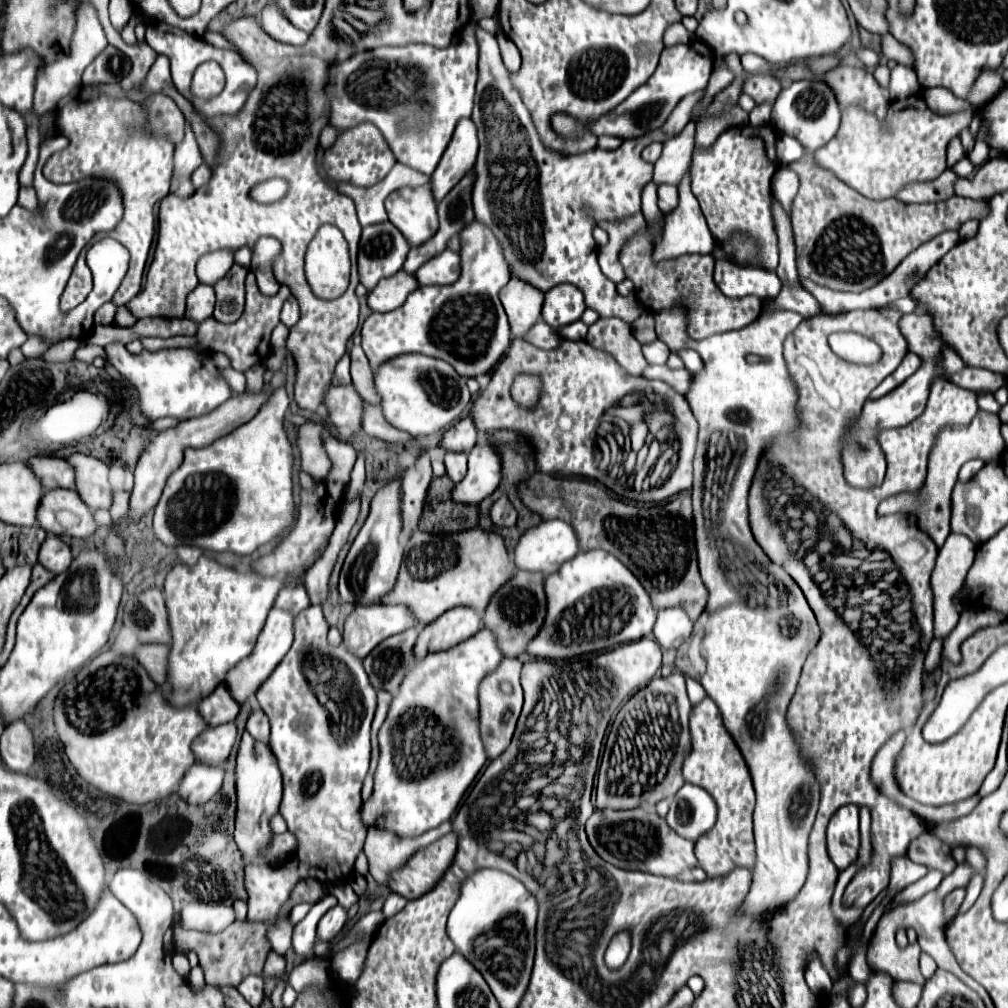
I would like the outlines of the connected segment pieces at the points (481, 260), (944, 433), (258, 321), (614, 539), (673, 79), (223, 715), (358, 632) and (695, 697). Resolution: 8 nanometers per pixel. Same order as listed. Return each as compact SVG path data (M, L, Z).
M478 222L466 226L460 238L462 274L454 284L420 286L398 310L386 314L374 312L366 318L362 326L362 350L370 360L372 372L378 372L378 366L388 362L388 358L416 352L442 358L464 378L476 378L488 374L510 346L510 328L498 298L498 292L510 280L502 248L494 240L494 234Z
M978 410L970 424L966 426L944 426L938 436L936 442L930 450L928 456L928 478L922 490L918 490L918 494L896 494L886 498L880 506L878 506L878 514L894 514L894 512L912 512L918 516L918 522L922 526L922 530L926 530L930 534L930 538L934 542L938 542L938 548L944 544L944 540L950 534L950 514L952 514L952 488L958 480L958 470L964 462L972 460L972 458L982 458L986 462L998 460L1002 450L1006 448L1002 442L1002 434L1000 434L1000 418L996 414Z
M249 270L245 280L246 301L244 314L236 324L223 324L212 318L199 323L198 340L202 350L212 350L212 352L222 352L232 360L232 368L238 372L246 372L252 364L264 360L268 356L268 344L270 344L270 332L272 328L280 322L280 312L286 302L286 298L292 296L290 288L280 288L276 296L264 296L258 290L255 274Z
M536 472L534 478L520 484L520 498L544 520L562 518L570 522L578 534L580 550L588 550L588 546L602 548L624 562L648 590L656 608L682 606L692 620L698 620L704 612L708 590L698 574L692 492L682 492L666 504L638 508L610 498L598 482L586 478L554 478Z
M694 40L690 44L678 44L678 46L664 48L660 62L658 62L658 68L650 76L650 80L646 84L642 84L638 90L634 90L614 110L600 116L592 124L592 132L596 136L612 134L612 136L626 140L626 138L636 138L636 136L642 136L650 130L656 130L658 126L662 126L666 122L670 112L676 108L676 104L686 94L694 94L694 92L704 90L708 86L708 78L712 72L712 60L714 60L714 54L712 54L710 46L700 42L700 40Z
M220 684L210 696L198 702L198 710L208 722L208 726L220 726L220 724L236 720L240 712L240 702L232 698L226 684Z
M358 606L344 624L344 644L350 652L364 658L382 640L416 626L418 620L414 620L414 614L410 614L408 606Z
M686 678L686 684L688 684L688 696L690 696L690 702L692 702L692 706L696 706L696 704L706 696L706 692L704 692L702 684L696 682L696 680L692 680L692 678Z

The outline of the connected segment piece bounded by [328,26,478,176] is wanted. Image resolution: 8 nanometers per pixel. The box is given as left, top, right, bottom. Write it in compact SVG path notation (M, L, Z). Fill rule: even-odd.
M466 26L466 28L464 28L464 32L462 32L462 42L460 42L460 44L452 44L452 46L442 48L442 50L440 50L440 48L434 48L434 46L428 46L428 44L406 44L406 46L396 46L396 48L392 48L392 46L382 46L382 48L374 48L374 50L360 52L360 54L356 54L356 56L348 58L346 62L334 64L334 66L330 68L330 80L328 80L330 124L332 124L334 128L338 128L338 130L354 128L354 126L358 126L360 122L370 122L370 124L374 124L374 126L382 132L382 136L386 138L386 142L388 142L388 146L390 146L390 150L394 152L394 156L396 156L398 162L402 162L402 164L406 164L406 166L410 166L410 168L414 168L414 170L418 170L418 172L430 176L430 174L436 170L436 166L438 166L438 162L440 162L440 158L442 158L442 154L444 154L444 150L446 150L446 146L450 144L450 138L452 138L452 134L454 134L454 128L456 128L458 120L470 118L470 114L472 114L474 86L476 86L476 74L478 74L476 64L478 64L478 44L476 44L476 40L474 40L474 28L472 28L472 26ZM392 98L408 98L408 100L404 100L404 102L400 102L400 104L392 104ZM402 120L406 120L406 122L410 124L410 130L408 130L408 132L400 132L400 130L398 130L398 122L402 122Z

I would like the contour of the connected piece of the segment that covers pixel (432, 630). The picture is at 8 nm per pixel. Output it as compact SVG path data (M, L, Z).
M456 606L444 612L440 618L430 622L418 636L416 642L416 658L426 656L428 652L440 652L456 646L464 638L474 636L484 628L482 616L470 606Z

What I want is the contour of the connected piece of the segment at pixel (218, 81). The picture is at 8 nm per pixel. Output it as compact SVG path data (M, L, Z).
M204 62L196 68L190 94L196 98L214 98L218 96L225 87L225 76L218 62Z

